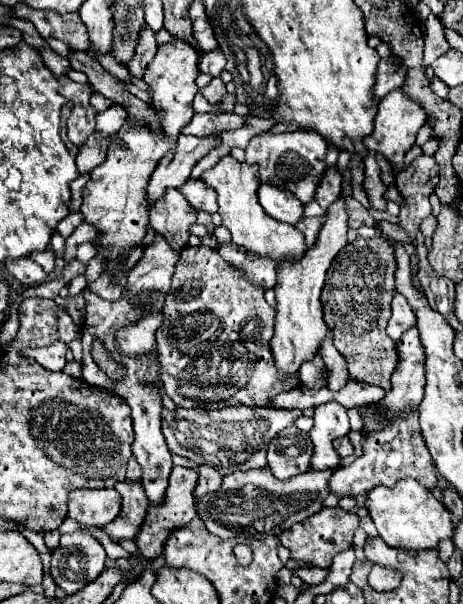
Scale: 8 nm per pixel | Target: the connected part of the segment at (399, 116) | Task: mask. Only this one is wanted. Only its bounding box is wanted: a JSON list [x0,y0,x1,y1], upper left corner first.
[363,90,425,174]

